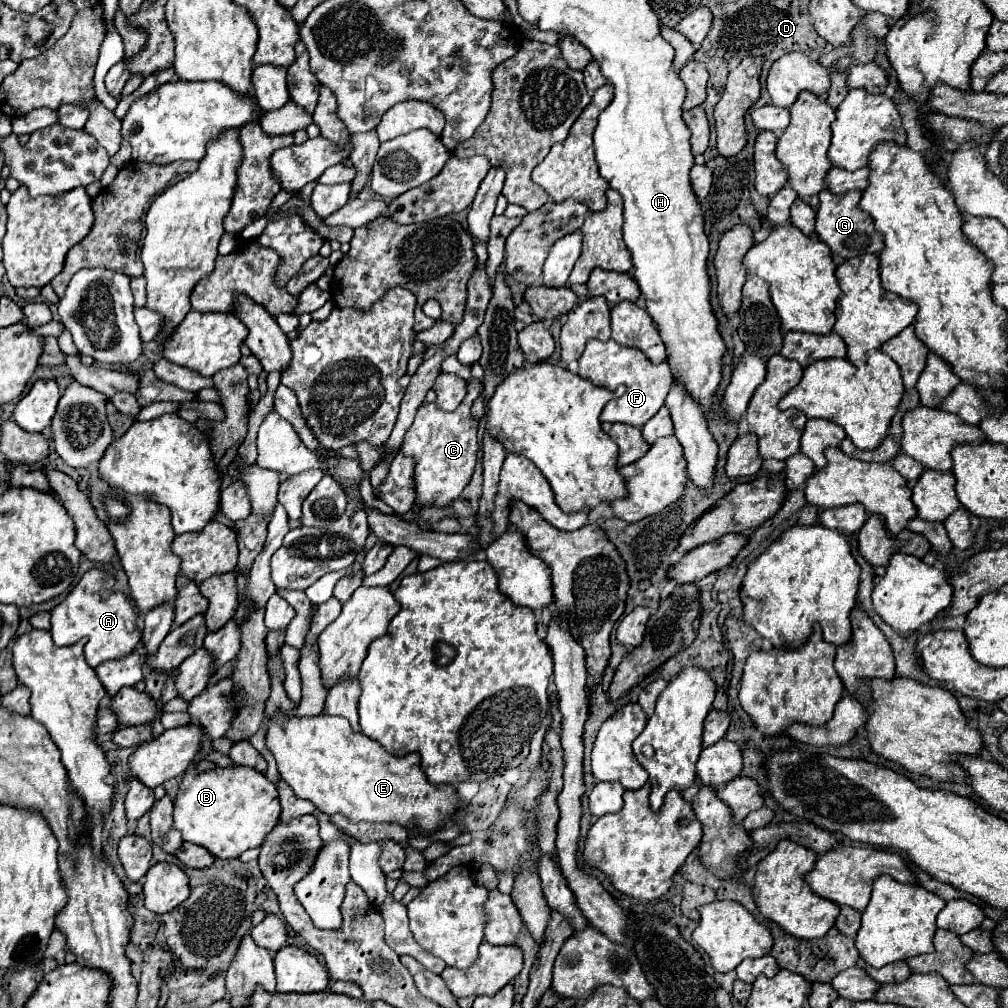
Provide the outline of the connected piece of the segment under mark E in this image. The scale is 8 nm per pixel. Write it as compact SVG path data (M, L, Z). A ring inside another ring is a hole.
M278 712L270 720L266 746L276 758L280 778L288 782L298 798L310 800L316 808L320 808L324 814L344 814L350 822L396 822L408 832L414 828L420 828L422 834L436 832L444 826L446 818L458 812L462 806L460 796L456 792L456 786L436 786L430 784L420 768L420 754L410 752L406 756L392 756L386 752L378 742L372 738L366 738L364 734L356 734L350 728L350 722L340 716L312 716L312 718L286 718L284 712Z

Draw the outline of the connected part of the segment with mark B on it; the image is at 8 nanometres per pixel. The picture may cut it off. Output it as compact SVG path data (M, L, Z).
M190 766L174 798L174 828L180 830L182 840L184 840L180 850L176 850L176 858L188 868L208 868L212 866L214 858L238 858L242 852L250 848L258 848L264 842L268 832L278 824L280 810L282 808L278 802L276 786L262 772L254 768L232 766L232 768L214 768L214 770L198 774L198 770Z

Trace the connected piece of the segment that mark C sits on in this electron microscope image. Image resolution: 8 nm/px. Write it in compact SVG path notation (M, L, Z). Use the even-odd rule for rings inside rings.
M478 378L468 380L468 394L454 412L440 410L436 402L424 402L414 418L414 424L404 436L402 452L416 458L416 500L424 506L446 506L460 496L460 490L470 482L478 454L478 420L472 416L472 404L482 394Z

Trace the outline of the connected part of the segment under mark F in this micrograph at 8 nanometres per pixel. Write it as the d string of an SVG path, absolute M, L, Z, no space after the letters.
M588 340L586 350L578 362L580 362L580 372L578 372L580 378L588 378L596 386L608 388L614 394L600 414L602 422L644 426L664 406L664 398L668 396L672 382L670 366L666 362L652 364L638 348L626 348L614 340L608 342Z

